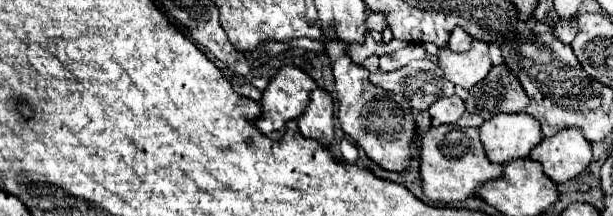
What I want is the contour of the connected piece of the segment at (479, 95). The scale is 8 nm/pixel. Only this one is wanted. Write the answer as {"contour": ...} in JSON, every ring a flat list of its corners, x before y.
{"contour":[[493,66,491,72,483,82,473,86,469,90,469,100,465,102,467,110,483,116,485,120,497,116,497,114,513,114,513,112,525,112,529,106,529,98,519,86,519,80,507,66]]}

